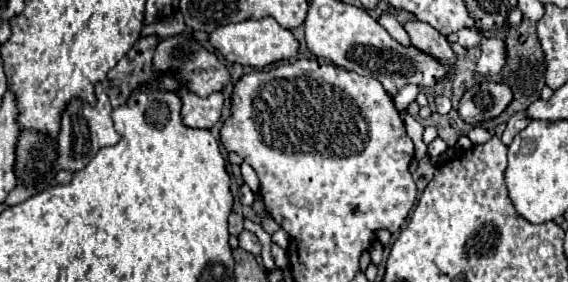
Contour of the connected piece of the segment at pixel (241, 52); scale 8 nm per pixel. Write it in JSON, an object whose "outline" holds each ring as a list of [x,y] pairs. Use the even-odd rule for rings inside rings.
{"outline":[[[262,18],[262,20],[244,20],[236,24],[220,26],[210,34],[210,44],[230,62],[238,62],[242,66],[252,68],[264,68],[268,64],[288,60],[298,54],[298,40],[288,28],[282,28],[274,18]]]}

